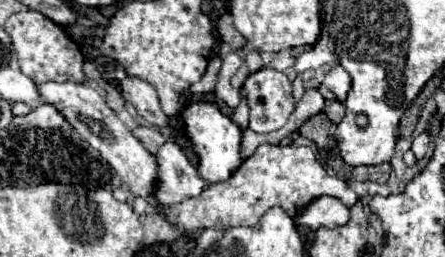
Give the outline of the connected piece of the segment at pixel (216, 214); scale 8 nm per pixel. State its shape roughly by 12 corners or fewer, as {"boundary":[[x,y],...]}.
{"boundary":[[262,144],[226,182],[166,208],[184,234],[354,206],[308,146]]}

